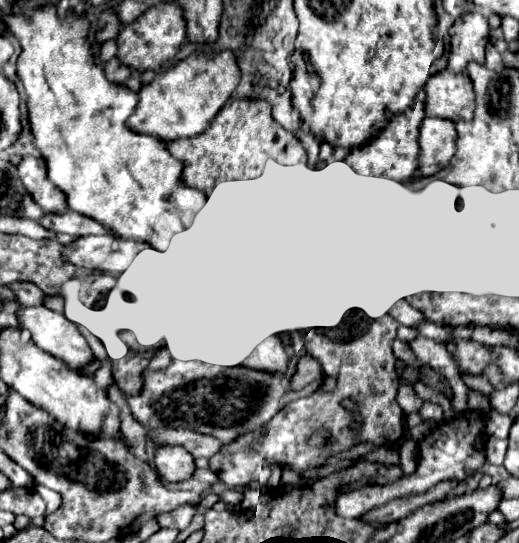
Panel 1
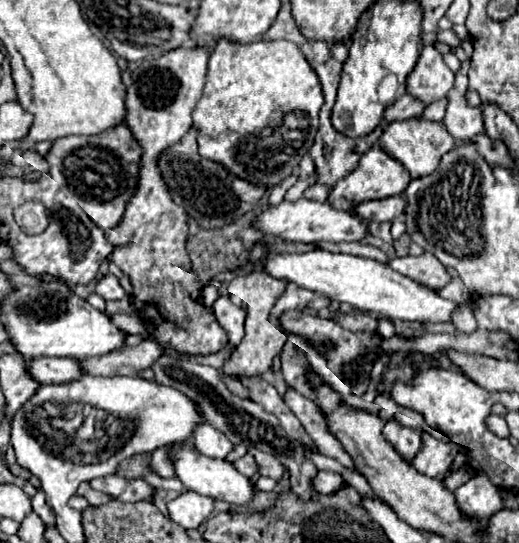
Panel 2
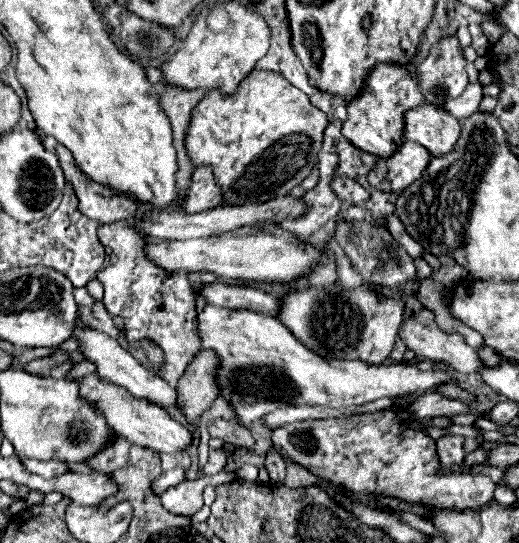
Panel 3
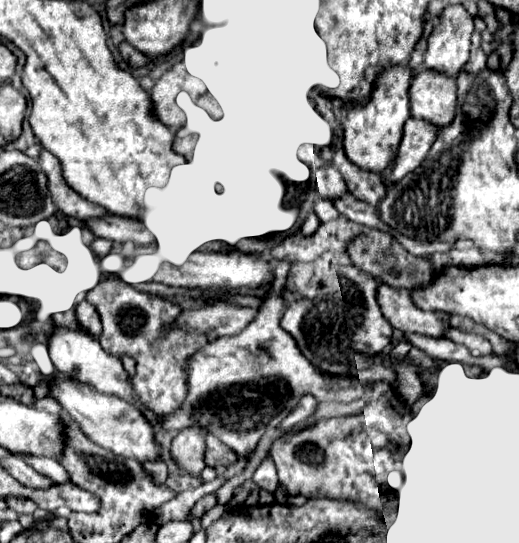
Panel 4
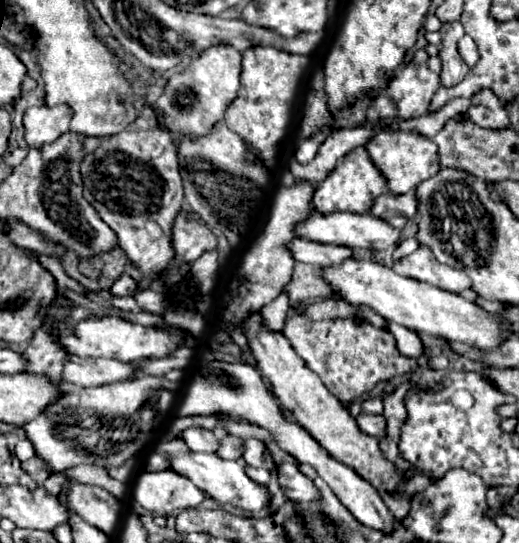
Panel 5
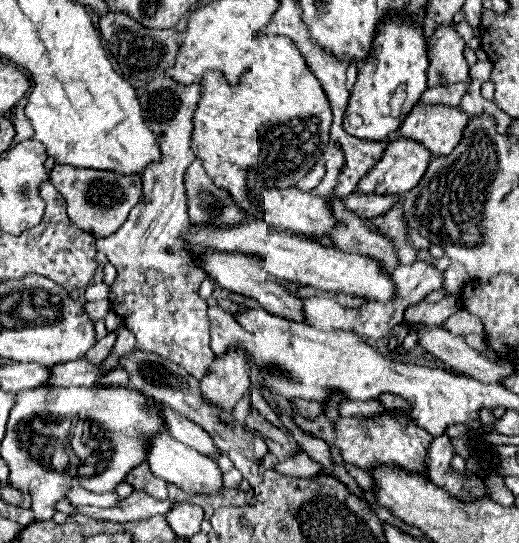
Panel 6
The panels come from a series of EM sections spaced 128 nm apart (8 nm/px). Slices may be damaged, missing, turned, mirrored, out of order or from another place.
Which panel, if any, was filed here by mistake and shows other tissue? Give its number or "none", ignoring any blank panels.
none

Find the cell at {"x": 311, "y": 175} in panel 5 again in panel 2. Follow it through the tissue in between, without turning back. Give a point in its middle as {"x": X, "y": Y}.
{"x": 297, "y": 192}

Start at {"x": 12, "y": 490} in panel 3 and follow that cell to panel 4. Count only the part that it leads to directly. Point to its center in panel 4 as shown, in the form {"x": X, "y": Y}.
{"x": 23, "y": 506}

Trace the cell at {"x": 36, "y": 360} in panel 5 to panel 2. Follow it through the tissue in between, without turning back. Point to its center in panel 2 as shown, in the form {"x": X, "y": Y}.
{"x": 18, "y": 387}

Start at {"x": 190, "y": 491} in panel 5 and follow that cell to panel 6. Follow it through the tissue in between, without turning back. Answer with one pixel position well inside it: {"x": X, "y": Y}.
{"x": 185, "y": 520}

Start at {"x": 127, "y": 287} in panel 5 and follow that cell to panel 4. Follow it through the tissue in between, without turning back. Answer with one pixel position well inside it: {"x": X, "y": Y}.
{"x": 88, "y": 318}

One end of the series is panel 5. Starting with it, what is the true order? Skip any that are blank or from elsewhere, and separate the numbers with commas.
5, 2, 6, 3, 4, 1

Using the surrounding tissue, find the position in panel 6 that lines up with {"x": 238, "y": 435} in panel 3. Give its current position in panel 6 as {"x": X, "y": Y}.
{"x": 248, "y": 461}

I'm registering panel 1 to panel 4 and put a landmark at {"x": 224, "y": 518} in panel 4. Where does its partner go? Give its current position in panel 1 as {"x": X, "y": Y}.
{"x": 220, "y": 514}

